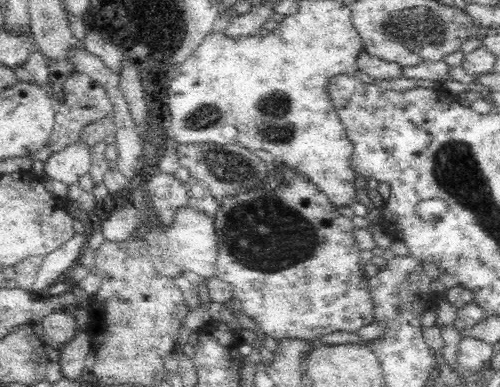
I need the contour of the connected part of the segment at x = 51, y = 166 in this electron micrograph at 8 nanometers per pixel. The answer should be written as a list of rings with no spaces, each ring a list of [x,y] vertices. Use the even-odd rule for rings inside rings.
[[[81,141],[67,145],[61,151],[52,152],[44,165],[44,176],[61,181],[67,186],[78,184],[79,177],[90,168],[91,154]]]

